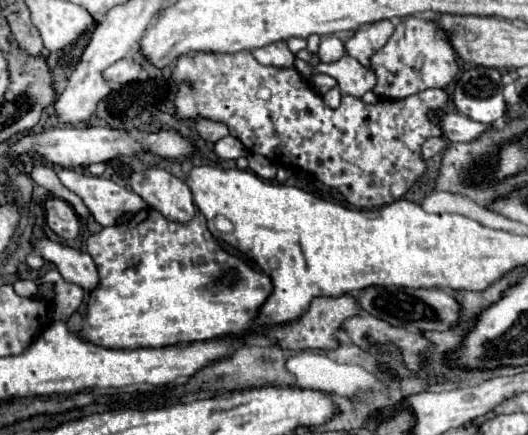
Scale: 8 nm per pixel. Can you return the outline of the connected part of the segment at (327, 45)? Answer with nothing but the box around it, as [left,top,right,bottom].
[319,36,345,62]

